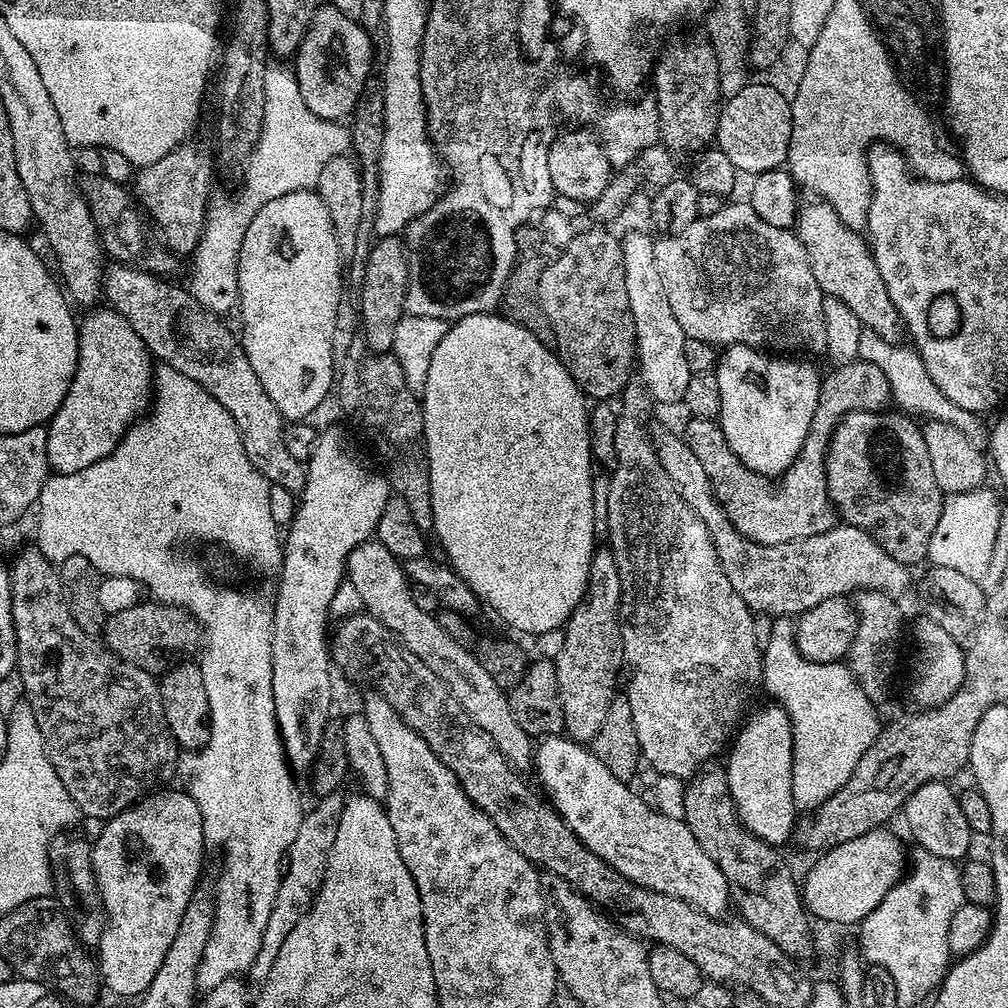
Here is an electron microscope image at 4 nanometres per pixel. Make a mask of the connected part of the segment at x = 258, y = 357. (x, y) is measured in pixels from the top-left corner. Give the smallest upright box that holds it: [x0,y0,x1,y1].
[238,190,342,421]

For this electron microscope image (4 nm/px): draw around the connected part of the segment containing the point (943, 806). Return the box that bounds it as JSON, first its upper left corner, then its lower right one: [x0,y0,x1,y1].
[902,780,974,862]

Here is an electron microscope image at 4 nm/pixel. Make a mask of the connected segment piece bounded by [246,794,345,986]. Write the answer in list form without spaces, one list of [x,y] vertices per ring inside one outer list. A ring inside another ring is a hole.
[[[333,794],[317,799],[315,802],[317,804],[313,808],[309,807],[305,811],[302,822],[298,826],[298,835],[294,837],[294,842],[288,848],[278,894],[270,910],[270,919],[266,922],[266,934],[262,934],[262,946],[258,946],[258,954],[246,972],[246,976],[249,976],[247,979],[256,986],[268,979],[270,966],[274,966],[274,958],[278,958],[278,950],[282,950],[282,942],[286,942],[286,934],[290,934],[290,930],[294,930],[294,926],[298,926],[298,922],[308,913],[324,881],[324,871],[328,865],[328,855],[334,846],[334,838],[338,834],[340,811],[344,808],[345,797]]]

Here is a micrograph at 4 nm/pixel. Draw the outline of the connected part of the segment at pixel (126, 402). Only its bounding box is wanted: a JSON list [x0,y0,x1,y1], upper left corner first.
[46,306,154,476]

